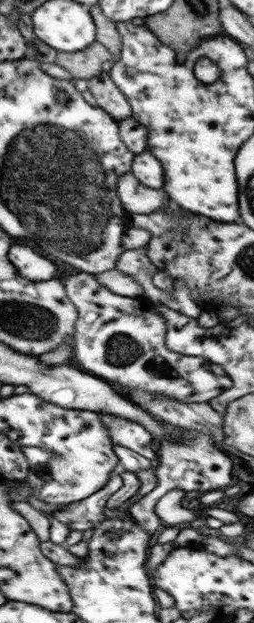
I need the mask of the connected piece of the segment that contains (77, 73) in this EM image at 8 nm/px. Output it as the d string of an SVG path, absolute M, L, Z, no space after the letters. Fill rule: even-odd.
M95 40L84 50L78 52L57 51L55 63L58 64L58 66L62 66L66 72L69 72L71 78L82 78L82 80L88 80L93 76L98 76L101 73L102 63L105 60L112 60L112 58L114 58L114 54L112 54L102 43Z

